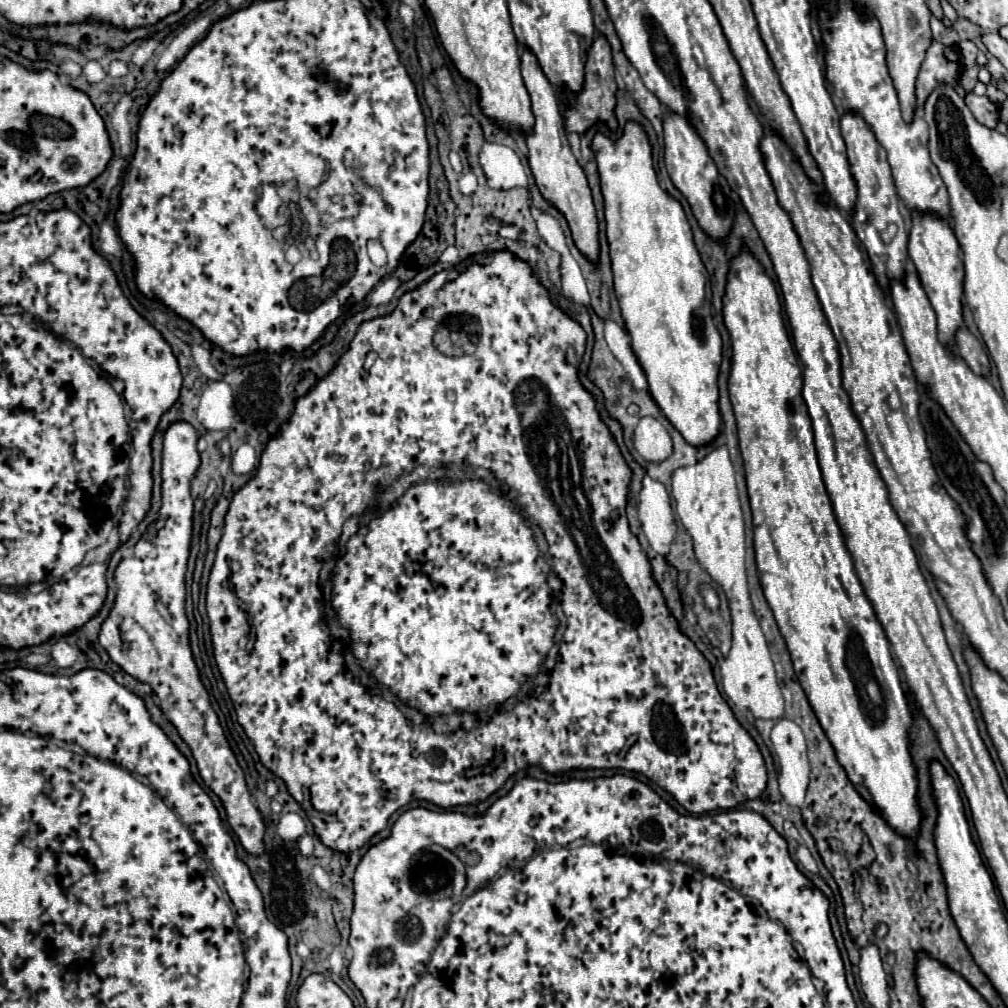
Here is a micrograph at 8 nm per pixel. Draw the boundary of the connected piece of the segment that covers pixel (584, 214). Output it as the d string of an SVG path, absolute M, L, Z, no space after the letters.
M523 48L521 72L523 72L525 86L529 90L529 96L531 96L531 110L533 110L533 116L535 116L533 128L529 132L525 132L523 138L525 138L525 144L527 144L527 150L529 150L529 168L535 176L535 180L537 180L537 188L567 218L573 240L575 240L575 246L583 254L587 254L591 260L597 260L599 240L597 240L595 206L593 206L593 198L591 198L591 190L589 190L585 172L579 166L579 162L573 156L573 152L569 148L569 142L567 142L567 134L565 134L565 128L563 128L563 112L561 112L561 106L559 106L557 90L547 80L547 76L543 74L535 54L529 48Z

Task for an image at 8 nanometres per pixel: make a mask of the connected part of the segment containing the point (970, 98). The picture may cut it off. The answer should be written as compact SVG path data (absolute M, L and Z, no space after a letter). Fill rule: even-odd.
M973 92L967 94L967 106L971 108L973 116L985 124L987 128L995 128L999 122L999 106L993 104L987 96L977 96Z

